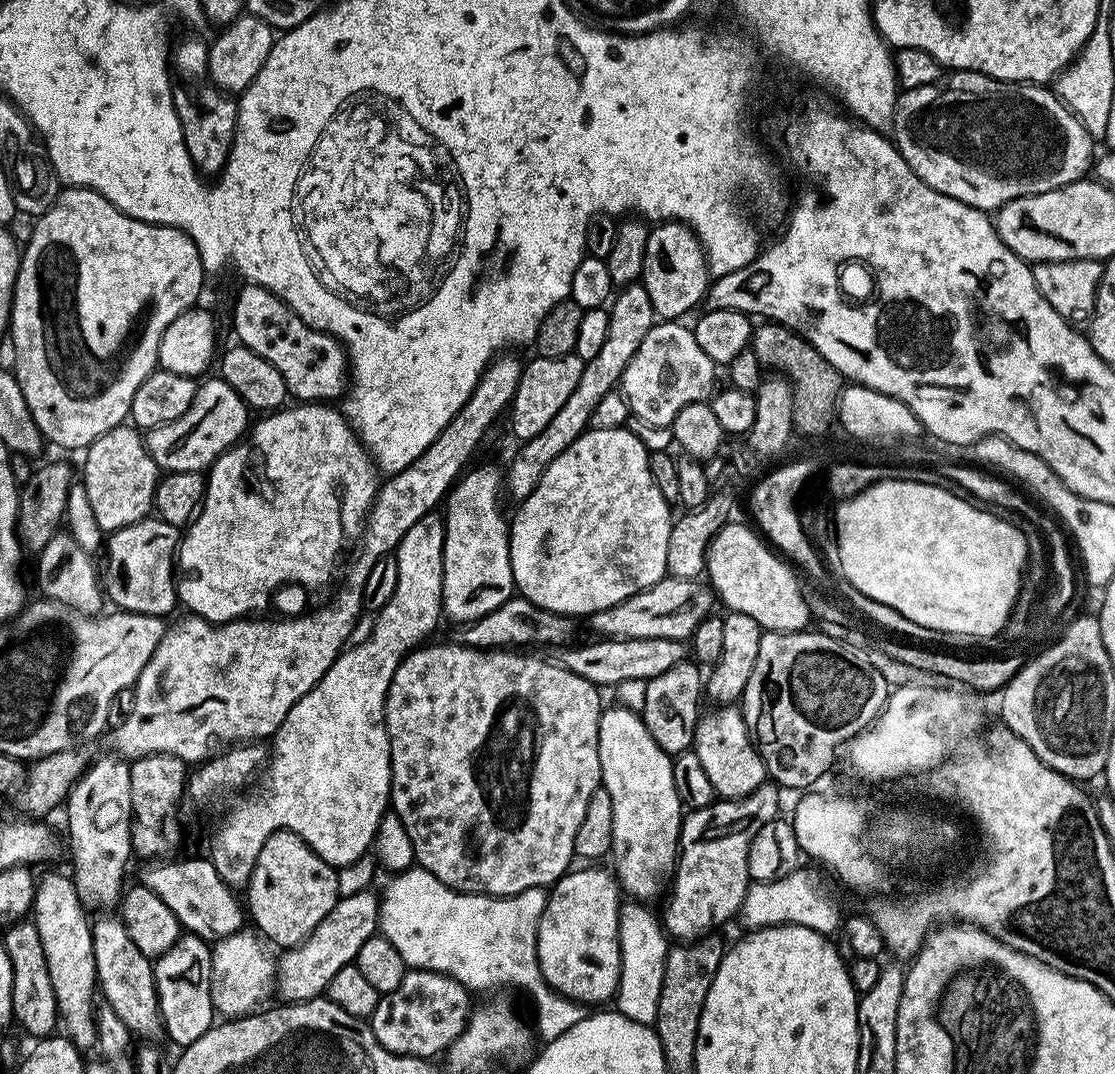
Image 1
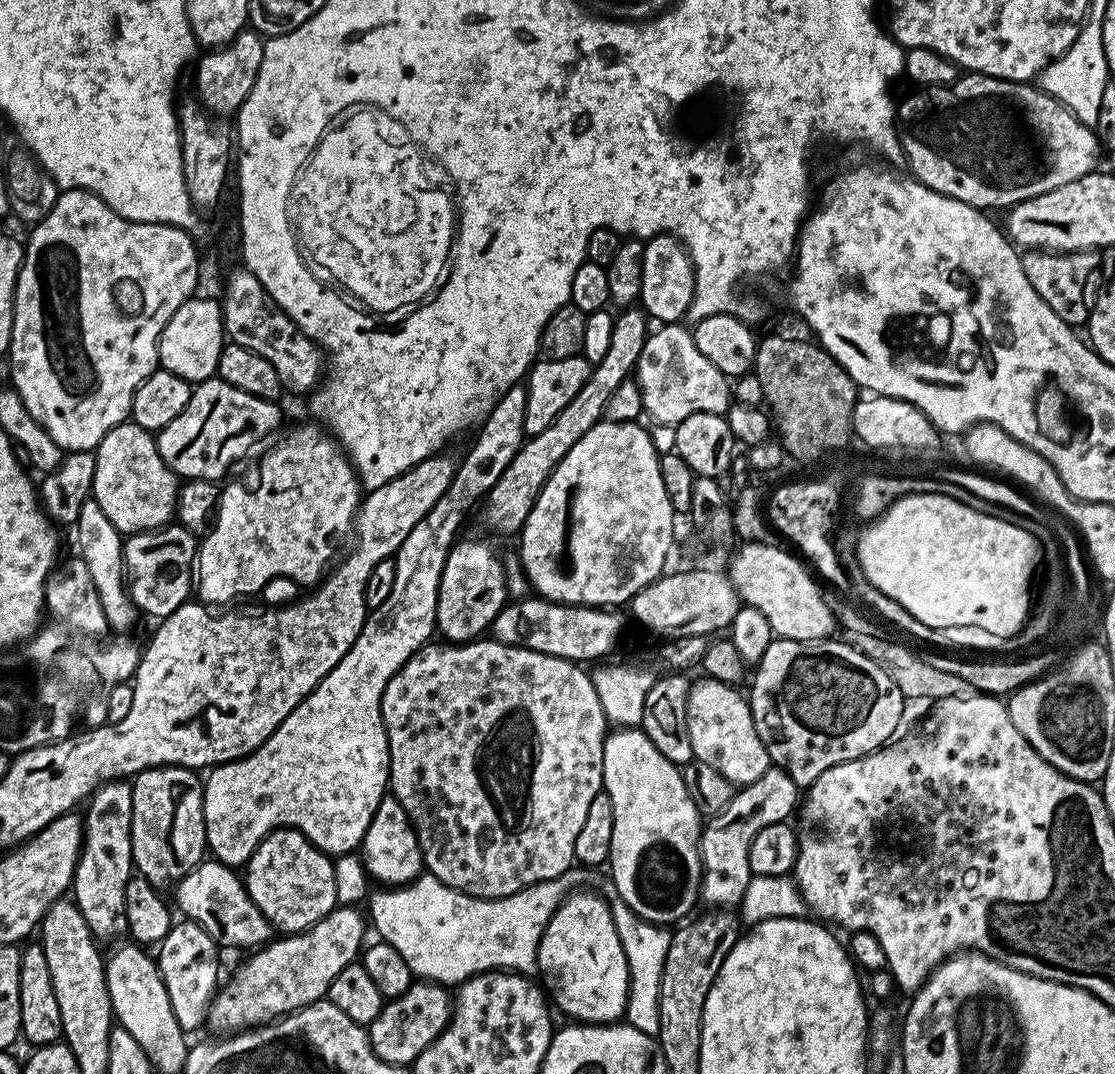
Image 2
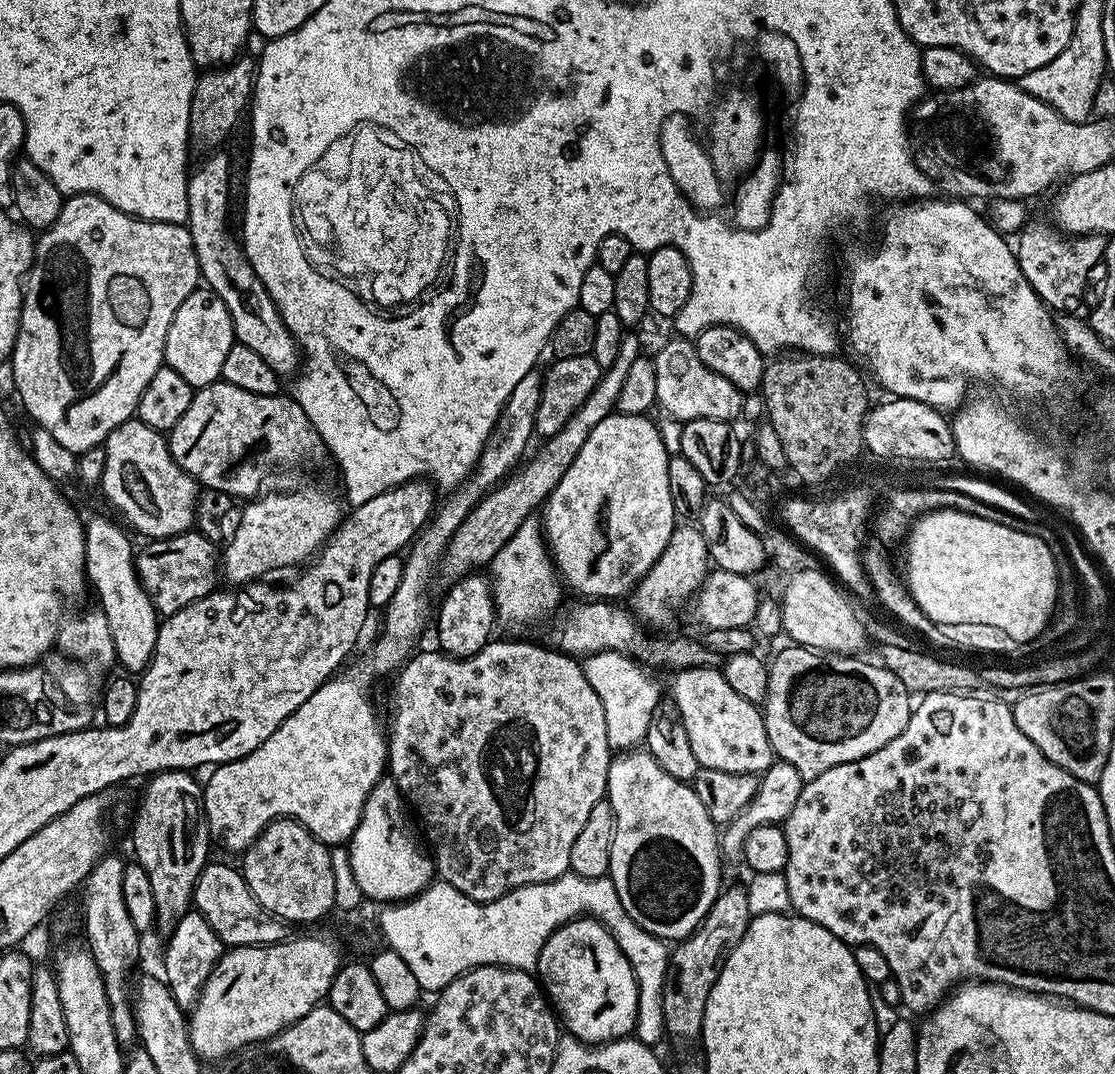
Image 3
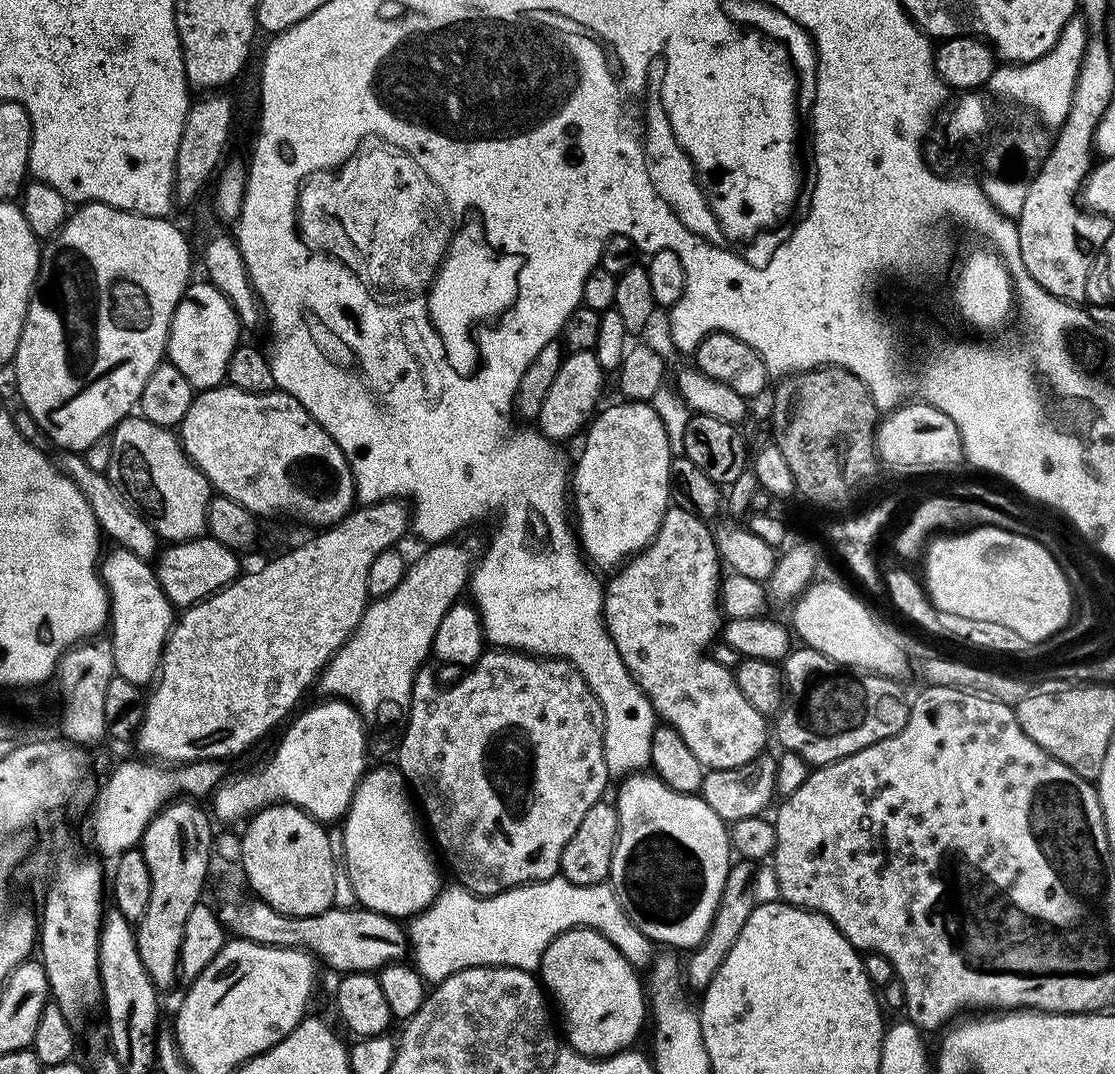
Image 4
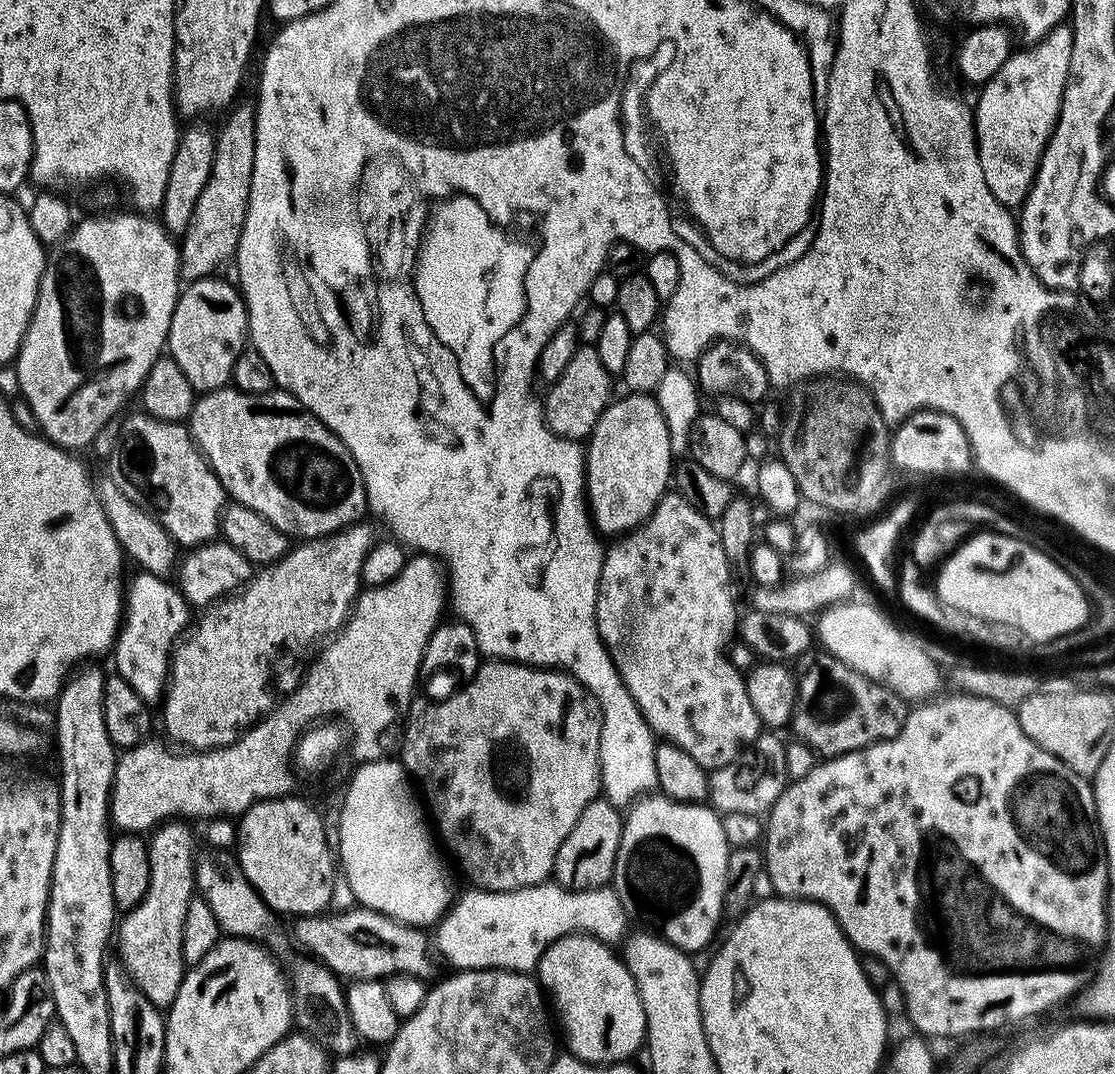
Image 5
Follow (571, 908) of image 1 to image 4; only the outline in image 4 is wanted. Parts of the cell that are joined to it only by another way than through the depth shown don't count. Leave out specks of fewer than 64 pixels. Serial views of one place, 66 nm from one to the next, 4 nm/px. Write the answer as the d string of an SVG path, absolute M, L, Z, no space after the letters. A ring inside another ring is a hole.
M572 928L564 932L542 954L539 979L547 995L560 1007L564 1028L573 1049L581 1056L615 1056L633 1047L640 1027L646 1024L646 988L637 969L612 945L603 931Z

